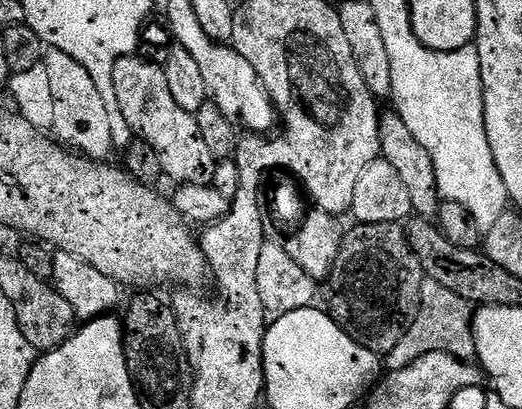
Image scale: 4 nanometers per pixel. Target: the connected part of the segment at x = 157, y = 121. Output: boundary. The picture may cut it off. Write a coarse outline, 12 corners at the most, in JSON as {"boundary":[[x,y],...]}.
{"boundary":[[140,54],[114,66],[122,118],[177,185],[218,163],[166,74]]}

